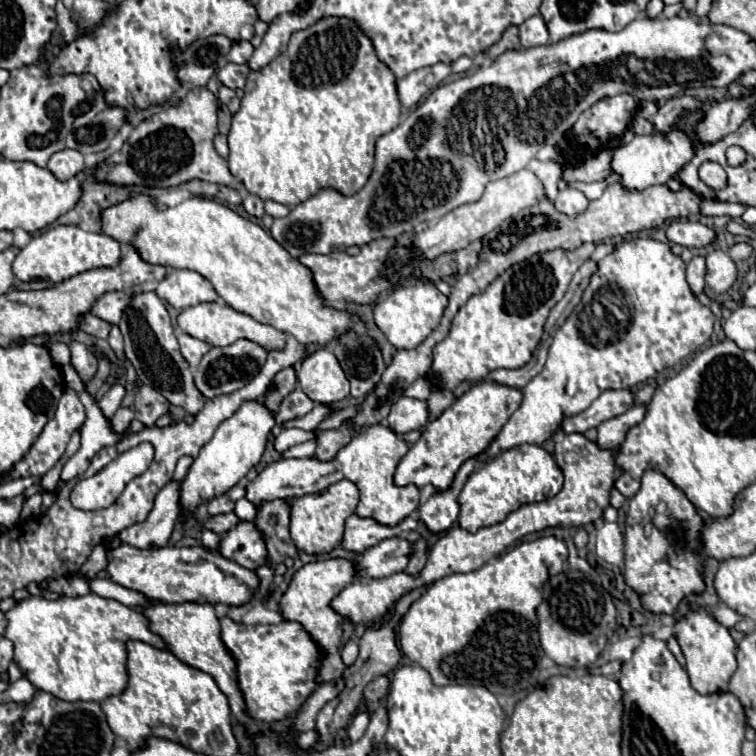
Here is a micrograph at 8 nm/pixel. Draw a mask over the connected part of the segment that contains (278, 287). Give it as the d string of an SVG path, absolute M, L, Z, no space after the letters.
M132 193L122 203L110 205L100 213L102 233L110 235L120 243L130 243L136 247L138 255L154 265L164 265L172 269L192 269L200 273L204 279L212 283L216 293L236 311L242 311L254 317L260 323L272 325L278 331L294 335L300 343L310 345L326 345L330 339L338 337L356 321L356 317L348 315L346 311L336 311L318 297L312 281L310 269L306 269L298 259L294 259L272 235L268 235L258 223L240 217L232 209L206 199L206 197L190 197L184 203L168 209L158 209L156 201L150 195Z

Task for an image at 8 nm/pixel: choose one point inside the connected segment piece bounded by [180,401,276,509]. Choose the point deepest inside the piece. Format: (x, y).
(238, 444)

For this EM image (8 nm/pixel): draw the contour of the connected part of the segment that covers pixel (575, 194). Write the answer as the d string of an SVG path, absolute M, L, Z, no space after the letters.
M568 187L568 189L562 189L558 193L558 197L554 201L554 207L564 215L574 217L574 215L580 215L588 207L588 199L584 197L582 191Z

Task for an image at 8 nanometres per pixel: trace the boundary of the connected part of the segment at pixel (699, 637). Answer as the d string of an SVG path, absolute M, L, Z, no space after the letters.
M690 605L688 613L676 621L674 637L678 639L678 645L686 657L686 671L692 687L704 695L724 693L728 689L728 679L736 671L736 643L728 627L718 623L708 609Z

